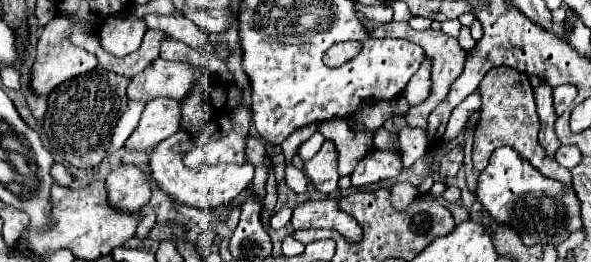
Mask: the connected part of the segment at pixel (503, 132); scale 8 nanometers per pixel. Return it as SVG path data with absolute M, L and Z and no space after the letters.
M509 66L493 68L485 74L485 78L479 84L481 90L481 120L475 128L475 142L473 142L473 166L477 170L485 170L489 156L493 154L495 148L499 146L509 146L515 152L519 152L529 164L533 164L541 174L551 176L555 180L561 180L563 186L571 188L571 172L561 168L555 160L545 156L545 150L537 142L537 132L539 132L539 118L535 112L535 98L533 98L533 88L529 82L529 76L513 70Z

